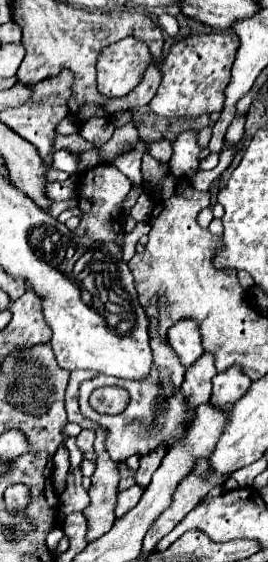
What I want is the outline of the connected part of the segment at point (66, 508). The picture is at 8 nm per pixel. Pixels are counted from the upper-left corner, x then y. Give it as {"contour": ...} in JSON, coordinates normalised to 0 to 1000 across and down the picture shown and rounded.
{"contour":[[[299,835],[284,842],[254,842],[254,867],[239,870],[239,877],[224,881],[224,909],[239,916],[276,913],[276,909],[306,909],[336,899],[336,884],[328,874],[306,867],[306,842]]]}

